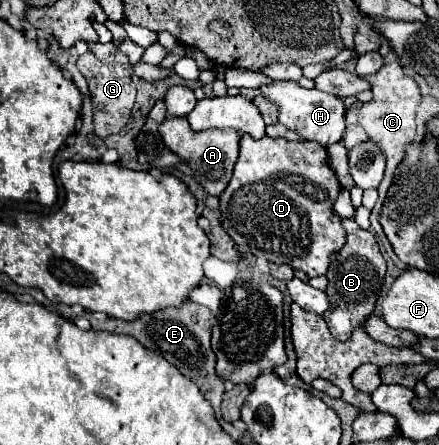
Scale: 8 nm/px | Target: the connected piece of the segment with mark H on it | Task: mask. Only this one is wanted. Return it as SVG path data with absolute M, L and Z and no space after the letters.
M275 80L271 86L261 88L263 96L279 104L279 122L297 132L303 140L319 142L321 146L331 146L343 138L345 132L345 106L343 102L327 92L321 92L317 88L307 90L301 88L293 80Z

